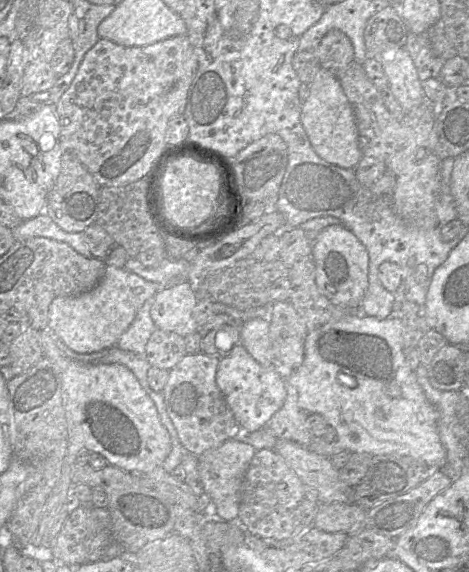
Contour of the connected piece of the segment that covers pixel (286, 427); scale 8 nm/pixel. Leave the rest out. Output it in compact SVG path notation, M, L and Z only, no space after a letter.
M295 369L278 370L285 380L286 399L283 406L268 420L268 422L265 424L265 427L250 433L242 431L245 438L239 439L250 444L256 450L274 449L274 446L278 439L290 440L302 446L308 447L313 437L307 426L307 417L309 413L299 408L297 404L297 391L288 381L288 377Z

